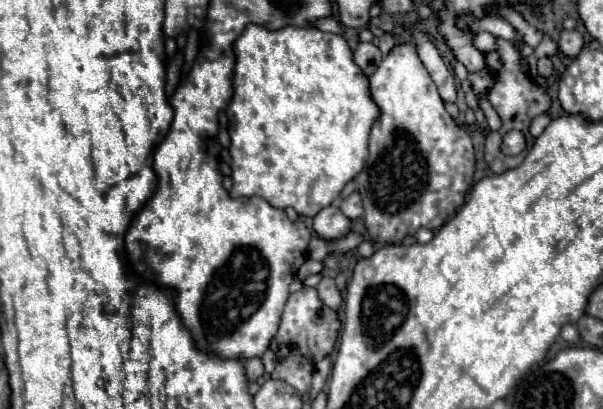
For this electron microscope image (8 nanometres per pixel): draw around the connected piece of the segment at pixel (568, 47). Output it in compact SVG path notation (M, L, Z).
M577 29L575 31L561 31L559 53L567 55L567 57L577 57L581 47L583 47L583 35Z

